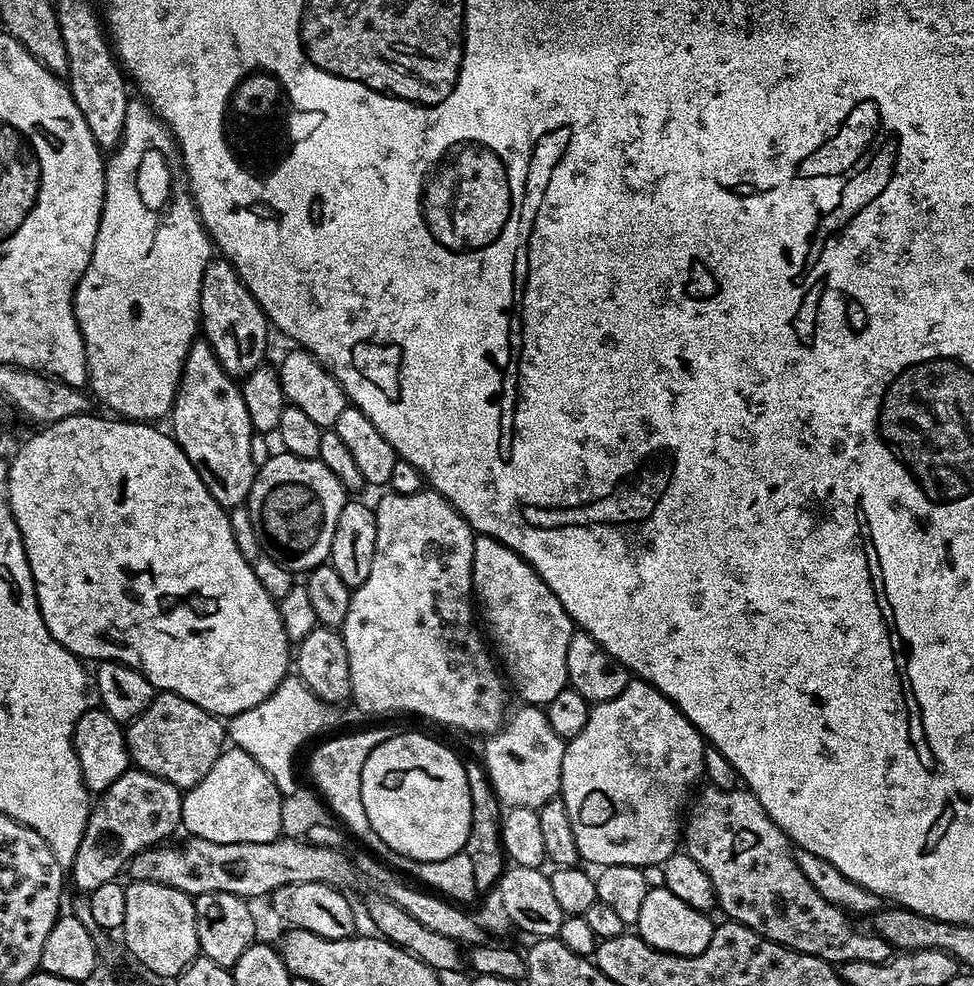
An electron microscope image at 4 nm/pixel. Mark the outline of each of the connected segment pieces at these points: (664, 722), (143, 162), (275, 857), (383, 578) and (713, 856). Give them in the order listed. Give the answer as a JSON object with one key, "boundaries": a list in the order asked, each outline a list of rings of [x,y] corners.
{"boundaries":[[[[639,678],[629,679],[626,690],[618,694],[618,698],[610,698],[610,702],[602,702],[595,705],[589,711],[586,718],[586,726],[582,726],[582,734],[578,734],[573,740],[567,741],[564,746],[564,757],[562,758],[562,778],[560,779],[560,790],[566,810],[570,814],[570,826],[574,830],[574,842],[578,842],[581,861],[603,866],[606,864],[625,864],[635,868],[646,867],[648,864],[663,865],[666,858],[678,848],[678,824],[676,819],[685,811],[684,799],[692,788],[696,779],[701,779],[704,770],[704,750],[706,741],[688,719],[676,708],[673,700],[668,700],[652,684]]],[[[140,98],[129,99],[126,110],[126,126],[124,137],[107,157],[104,169],[104,205],[98,226],[98,238],[94,242],[94,254],[90,258],[90,266],[82,274],[76,287],[76,321],[80,333],[84,336],[84,345],[88,355],[88,378],[93,393],[112,392],[112,404],[116,407],[115,415],[120,418],[139,421],[141,418],[160,420],[169,415],[176,397],[176,388],[180,385],[180,375],[184,369],[184,359],[190,350],[192,341],[197,339],[200,319],[200,291],[202,290],[202,274],[206,266],[214,258],[214,245],[204,228],[203,222],[188,191],[188,178],[184,175],[184,165],[180,159],[180,149],[176,147],[176,137],[168,130],[167,124],[148,107]]],[[[281,836],[270,843],[218,844],[193,837],[187,842],[180,848],[144,849],[129,861],[130,878],[170,886],[193,898],[220,892],[245,898],[265,897],[278,886],[294,882],[322,882],[344,892],[350,892],[358,884],[358,872],[341,849],[312,845],[295,837]]],[[[425,490],[418,494],[389,491],[387,495],[374,504],[378,538],[374,542],[370,574],[366,582],[352,592],[342,625],[346,658],[350,658],[351,703],[356,703],[358,711],[369,712],[372,716],[413,712],[416,716],[425,716],[464,732],[491,734],[506,719],[508,696],[504,693],[505,677],[474,615],[472,527],[461,518],[458,510],[454,510],[449,500],[434,491]]],[[[737,786],[735,788],[713,788],[705,787],[705,792],[696,800],[696,805],[687,813],[688,825],[682,828],[682,844],[710,874],[710,882],[714,886],[714,894],[719,911],[724,911],[729,921],[744,924],[758,935],[767,940],[778,942],[795,952],[817,956],[826,961],[827,964],[839,966],[846,962],[874,962],[881,964],[886,962],[894,954],[894,949],[885,942],[882,937],[877,936],[871,930],[863,932],[860,928],[852,925],[853,917],[844,909],[826,902],[810,881],[806,874],[798,870],[798,862],[794,845],[788,839],[781,828],[762,810],[762,802],[747,788]]]]}

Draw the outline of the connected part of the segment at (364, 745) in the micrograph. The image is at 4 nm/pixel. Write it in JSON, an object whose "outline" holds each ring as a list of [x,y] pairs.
{"outline":[[[370,728],[368,730],[360,730],[342,736],[336,736],[320,746],[316,747],[310,756],[308,762],[308,770],[314,782],[313,787],[317,793],[324,800],[328,796],[328,792],[336,792],[336,804],[327,804],[328,810],[336,817],[336,815],[343,821],[340,821],[347,831],[357,840],[364,841],[364,832],[370,832],[373,827],[370,826],[370,820],[366,818],[366,810],[363,804],[360,808],[356,808],[356,784],[332,784],[332,780],[352,780],[352,776],[362,775],[362,766],[366,764],[366,759],[370,756],[370,751],[374,750],[375,746],[381,745],[382,742],[389,739],[394,734],[393,729],[388,728]]]}

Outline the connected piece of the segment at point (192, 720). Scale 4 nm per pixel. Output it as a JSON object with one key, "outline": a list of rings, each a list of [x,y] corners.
{"outline":[[[160,692],[144,713],[127,725],[126,739],[131,763],[137,769],[187,790],[202,782],[226,748],[226,724],[178,694]]]}

